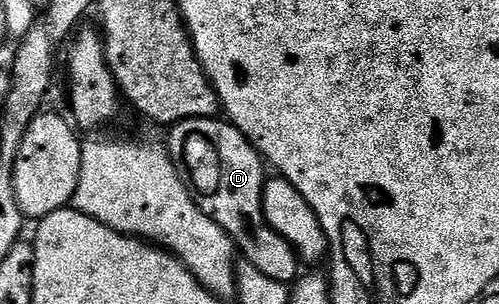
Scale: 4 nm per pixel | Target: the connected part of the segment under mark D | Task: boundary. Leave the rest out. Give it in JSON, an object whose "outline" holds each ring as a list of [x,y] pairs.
{"outline":[[[225,118],[184,120],[172,125],[168,132],[169,156],[199,210],[233,239],[234,248],[255,270],[274,282],[296,284],[303,272],[303,261],[291,242],[270,226],[263,210],[267,164],[261,153]]]}

